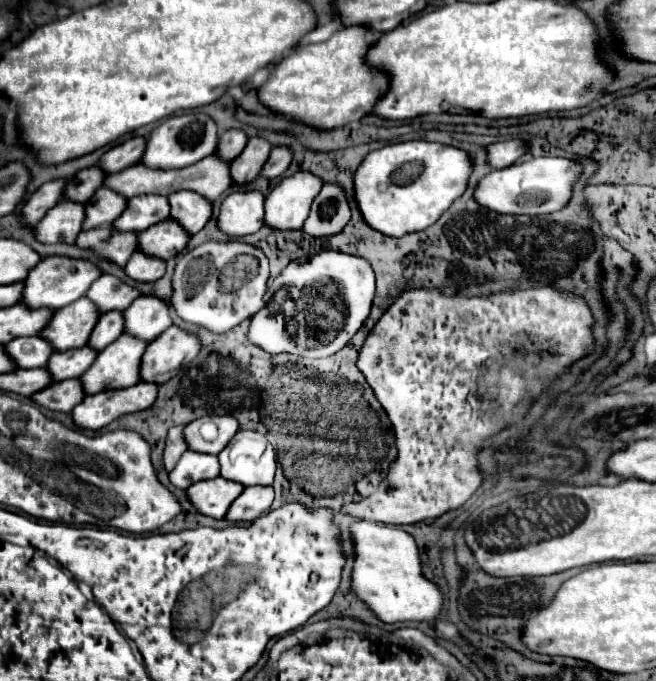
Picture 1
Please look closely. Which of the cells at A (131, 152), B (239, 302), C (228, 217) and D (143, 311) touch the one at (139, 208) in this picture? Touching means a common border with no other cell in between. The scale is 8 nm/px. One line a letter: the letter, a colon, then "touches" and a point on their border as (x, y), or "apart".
A: apart
B: apart
C: apart
D: apart

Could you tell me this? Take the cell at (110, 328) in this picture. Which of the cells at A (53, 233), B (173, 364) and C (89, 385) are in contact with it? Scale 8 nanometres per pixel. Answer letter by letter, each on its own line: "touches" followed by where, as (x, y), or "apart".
A: apart
B: apart
C: touches (110, 344)

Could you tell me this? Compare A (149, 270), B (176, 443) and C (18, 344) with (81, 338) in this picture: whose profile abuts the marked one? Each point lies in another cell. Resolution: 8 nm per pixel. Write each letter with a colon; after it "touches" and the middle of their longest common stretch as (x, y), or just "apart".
A: apart
B: apart
C: touches (47, 342)

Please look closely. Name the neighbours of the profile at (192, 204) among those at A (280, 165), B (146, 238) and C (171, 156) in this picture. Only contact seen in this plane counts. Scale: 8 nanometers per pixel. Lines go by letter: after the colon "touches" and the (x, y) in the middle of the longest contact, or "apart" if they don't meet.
A: apart
B: touches (180, 227)
C: apart

